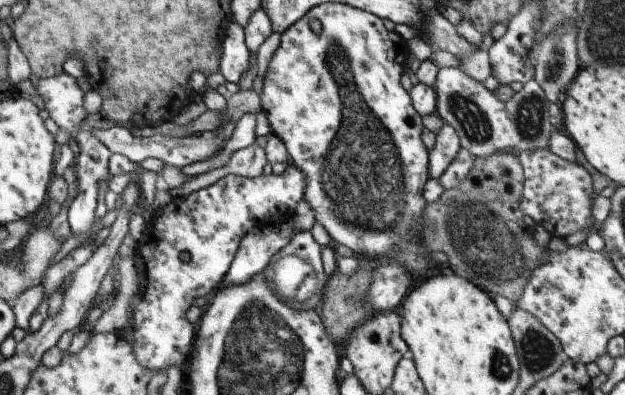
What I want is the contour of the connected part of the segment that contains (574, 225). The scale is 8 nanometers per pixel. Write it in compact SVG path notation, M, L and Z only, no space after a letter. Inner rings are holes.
M547 148L525 150L517 154L523 172L523 190L519 199L519 210L529 216L535 225L542 226L549 236L567 238L573 232L587 230L593 222L591 216L591 176L575 162L567 162L555 156Z

